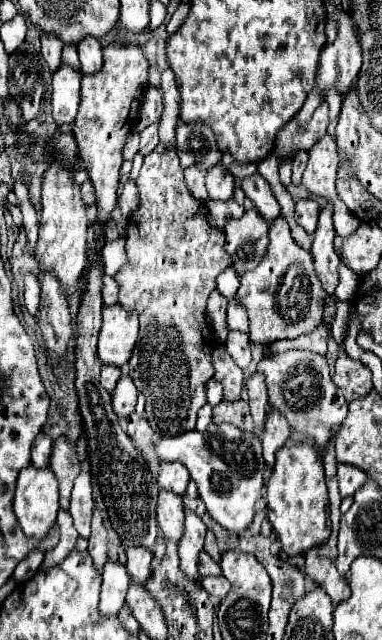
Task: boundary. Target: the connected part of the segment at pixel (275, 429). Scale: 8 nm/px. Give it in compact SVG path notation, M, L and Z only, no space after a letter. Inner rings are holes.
M269 408L269 414L267 414L265 426L263 426L263 434L261 434L263 458L269 466L275 464L275 452L287 440L289 440L289 424L285 422L285 418L281 418L281 414L277 414L277 410Z

